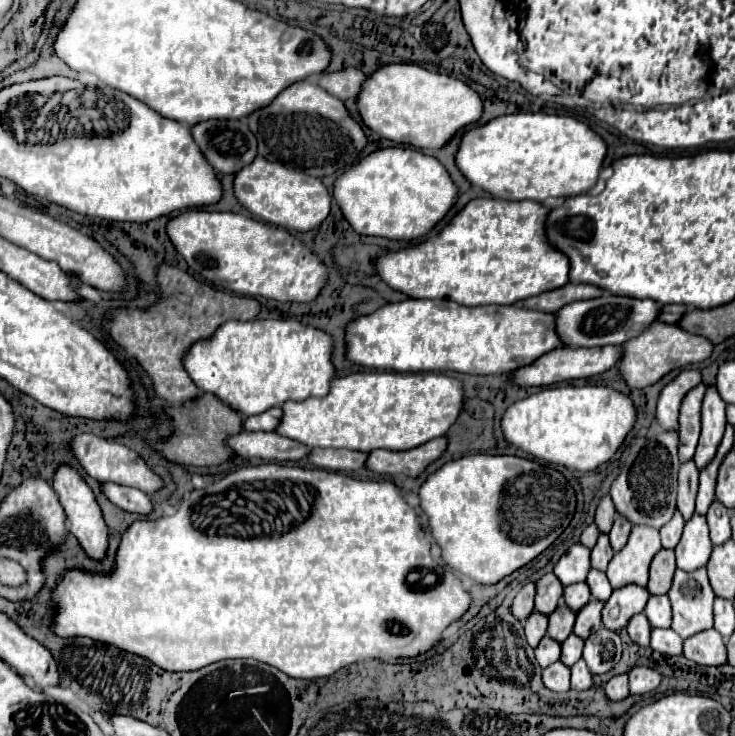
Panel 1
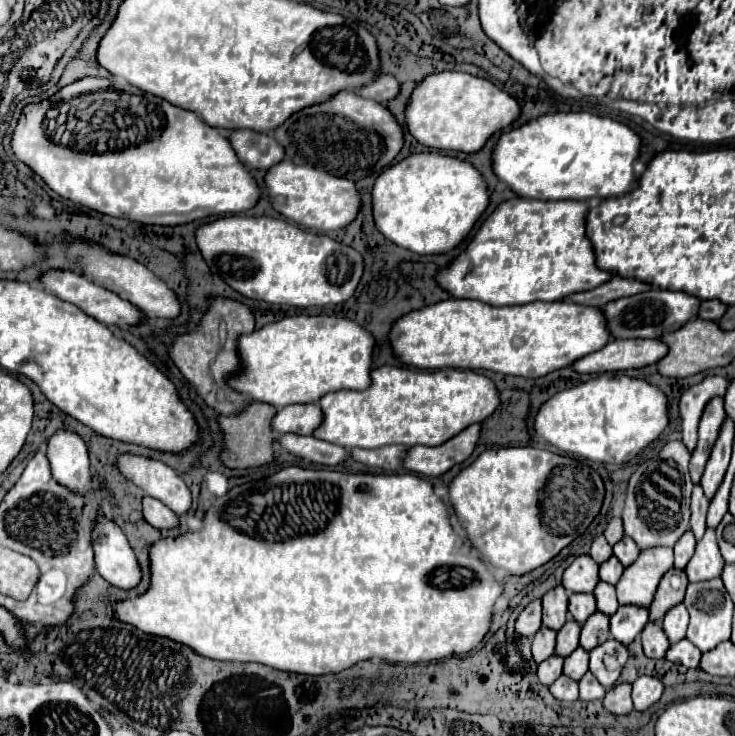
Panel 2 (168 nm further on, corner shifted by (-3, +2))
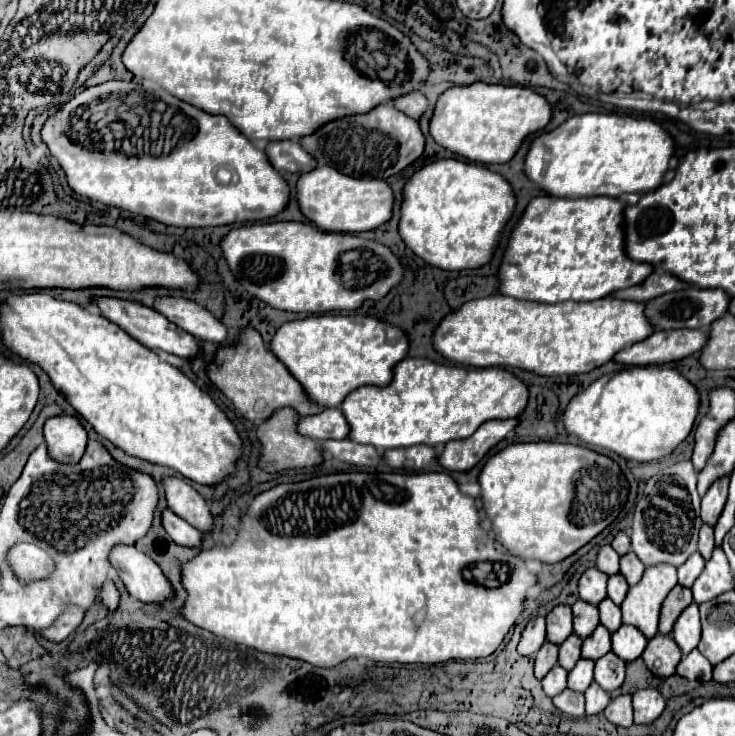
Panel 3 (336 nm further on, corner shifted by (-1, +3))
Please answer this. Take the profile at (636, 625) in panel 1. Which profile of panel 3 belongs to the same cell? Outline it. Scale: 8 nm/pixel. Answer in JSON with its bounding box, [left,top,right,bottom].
[642,634,682,678]

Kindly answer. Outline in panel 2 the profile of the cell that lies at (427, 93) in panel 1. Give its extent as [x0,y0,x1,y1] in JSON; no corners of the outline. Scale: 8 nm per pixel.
[406,71,520,153]

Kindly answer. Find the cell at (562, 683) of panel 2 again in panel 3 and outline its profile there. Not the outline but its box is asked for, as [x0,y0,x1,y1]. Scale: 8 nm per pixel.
[552,688,584,716]

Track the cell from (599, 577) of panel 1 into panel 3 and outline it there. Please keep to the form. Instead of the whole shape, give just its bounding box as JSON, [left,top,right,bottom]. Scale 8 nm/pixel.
[598,598,622,632]

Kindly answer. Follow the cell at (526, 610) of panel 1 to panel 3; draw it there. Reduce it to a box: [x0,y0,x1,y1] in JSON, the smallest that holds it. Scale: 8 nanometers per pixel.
[518,616,546,656]

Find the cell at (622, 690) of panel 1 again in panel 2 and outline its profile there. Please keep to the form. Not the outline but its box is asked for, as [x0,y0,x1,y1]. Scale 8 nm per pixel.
[602,683,634,715]

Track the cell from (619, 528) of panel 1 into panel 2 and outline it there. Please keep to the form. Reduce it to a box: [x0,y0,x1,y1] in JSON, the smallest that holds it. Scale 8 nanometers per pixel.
[614,537,640,567]

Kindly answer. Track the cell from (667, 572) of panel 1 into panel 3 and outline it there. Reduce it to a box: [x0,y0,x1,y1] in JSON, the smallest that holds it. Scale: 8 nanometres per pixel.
[658,584,692,634]

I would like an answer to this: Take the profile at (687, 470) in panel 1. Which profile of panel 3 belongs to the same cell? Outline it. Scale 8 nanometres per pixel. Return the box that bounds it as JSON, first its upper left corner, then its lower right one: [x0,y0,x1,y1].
[698,524,714,560]

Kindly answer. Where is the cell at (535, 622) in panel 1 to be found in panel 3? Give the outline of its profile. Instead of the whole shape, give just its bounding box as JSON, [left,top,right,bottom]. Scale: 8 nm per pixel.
[534,640,558,680]

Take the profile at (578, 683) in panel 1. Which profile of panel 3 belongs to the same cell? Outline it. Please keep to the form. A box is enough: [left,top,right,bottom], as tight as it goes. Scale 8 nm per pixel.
[584,682,610,716]

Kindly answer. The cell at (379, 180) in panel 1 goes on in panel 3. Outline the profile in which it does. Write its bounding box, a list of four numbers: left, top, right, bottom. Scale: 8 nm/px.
[400,158,516,270]

